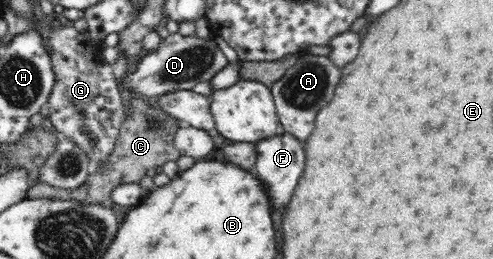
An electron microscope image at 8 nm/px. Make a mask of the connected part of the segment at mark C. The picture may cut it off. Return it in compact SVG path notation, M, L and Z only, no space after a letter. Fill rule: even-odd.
M134 97L133 117L127 117L120 127L120 135L115 151L110 155L106 167L97 172L92 171L82 187L76 191L60 189L48 184L48 182L30 185L27 191L27 199L59 199L60 201L77 201L82 205L101 205L112 208L111 193L115 187L124 183L139 183L145 176L146 170L156 165L164 165L168 161L178 161L181 156L179 150L174 146L174 135L180 126L180 121L168 115L162 109L150 108L147 101L141 97ZM154 120L156 125L149 125Z

